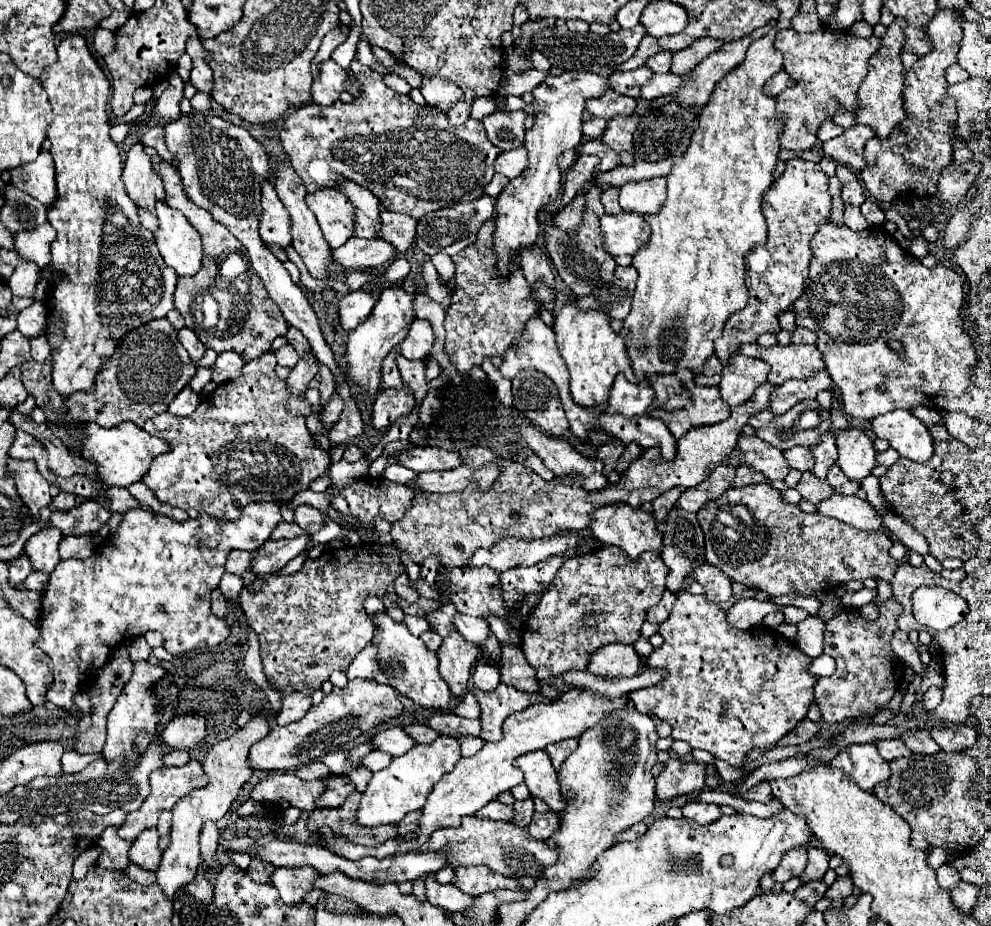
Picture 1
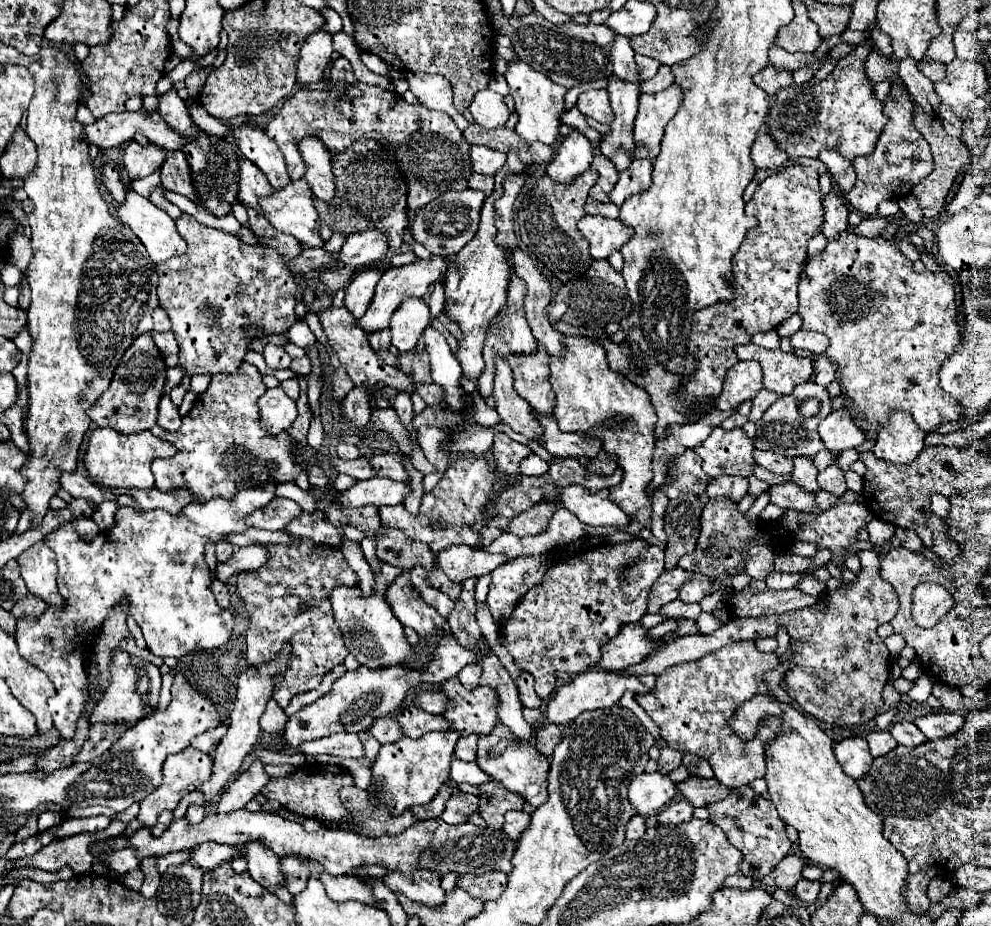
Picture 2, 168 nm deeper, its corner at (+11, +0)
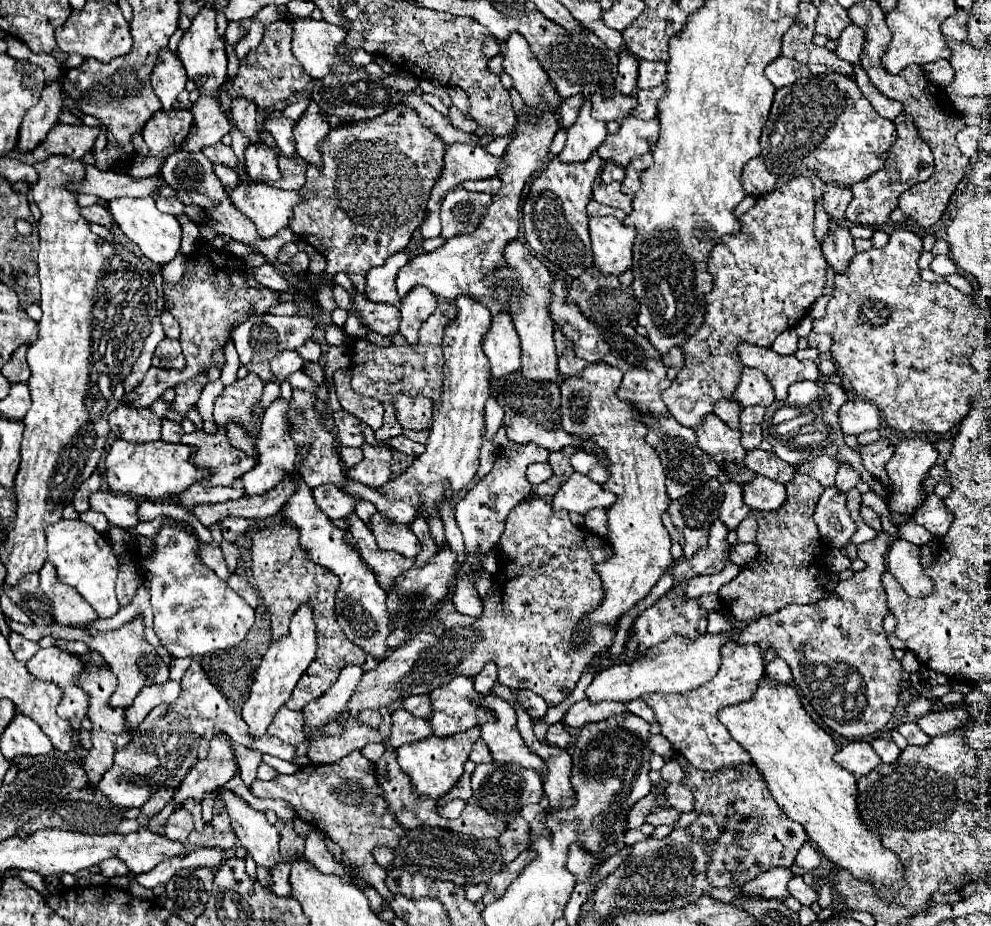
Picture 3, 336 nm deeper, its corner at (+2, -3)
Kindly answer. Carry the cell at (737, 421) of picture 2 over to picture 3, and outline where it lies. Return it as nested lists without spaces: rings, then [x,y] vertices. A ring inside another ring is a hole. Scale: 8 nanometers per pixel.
[[[722,400],[722,402],[718,402],[718,406],[714,406],[714,414],[734,430],[738,430],[738,426],[740,426],[740,422],[738,422],[740,410],[742,408],[732,400]]]

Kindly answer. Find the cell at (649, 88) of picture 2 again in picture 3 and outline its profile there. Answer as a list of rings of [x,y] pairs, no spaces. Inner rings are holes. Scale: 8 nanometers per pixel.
[[[666,86],[650,88],[650,90],[638,90],[638,106],[632,110],[632,116],[638,116],[642,120],[656,118],[656,102],[662,98],[666,92]]]

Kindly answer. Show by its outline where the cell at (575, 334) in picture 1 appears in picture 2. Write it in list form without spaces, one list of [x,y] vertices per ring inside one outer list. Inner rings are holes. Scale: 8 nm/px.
[[[567,335],[565,353],[561,357],[551,357],[551,387],[555,391],[555,419],[559,429],[571,433],[581,431],[603,441],[605,453],[615,457],[625,473],[623,481],[611,489],[611,499],[627,511],[629,517],[637,517],[643,527],[651,527],[651,499],[647,495],[647,485],[653,477],[651,459],[655,447],[655,411],[647,391],[635,387],[621,373],[611,371],[601,343],[581,335]],[[617,413],[633,417],[633,421],[627,421],[621,431],[605,427],[605,421]]]

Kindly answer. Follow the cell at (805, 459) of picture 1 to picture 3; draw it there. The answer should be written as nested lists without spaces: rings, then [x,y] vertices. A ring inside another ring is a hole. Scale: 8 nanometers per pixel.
[[[754,448],[746,454],[744,466],[756,474],[772,478],[774,482],[780,482],[780,484],[788,484],[794,476],[794,468],[790,464],[782,462],[774,452],[764,452],[760,448]]]

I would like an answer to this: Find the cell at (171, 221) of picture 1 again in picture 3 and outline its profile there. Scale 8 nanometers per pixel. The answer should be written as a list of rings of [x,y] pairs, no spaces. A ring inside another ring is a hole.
[[[114,198],[110,200],[110,214],[114,222],[120,226],[120,230],[142,250],[146,258],[150,258],[154,264],[166,264],[170,262],[178,248],[180,248],[180,236],[182,228],[178,220],[172,214],[164,214],[154,206],[152,198]]]

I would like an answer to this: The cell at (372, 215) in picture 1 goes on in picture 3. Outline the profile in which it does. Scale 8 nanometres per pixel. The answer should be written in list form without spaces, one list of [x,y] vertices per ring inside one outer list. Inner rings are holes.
[[[310,102],[306,112],[296,120],[294,126],[294,138],[296,138],[296,152],[314,166],[322,166],[320,152],[316,150],[318,144],[326,138],[330,130],[330,124],[326,122],[326,116],[320,112],[316,102]]]

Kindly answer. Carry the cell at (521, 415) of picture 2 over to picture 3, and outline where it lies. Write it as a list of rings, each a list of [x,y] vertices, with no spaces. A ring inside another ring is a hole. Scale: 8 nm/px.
[[[500,310],[496,316],[492,316],[492,324],[486,332],[482,348],[492,364],[492,374],[496,378],[520,370],[520,342],[512,318],[506,310]]]

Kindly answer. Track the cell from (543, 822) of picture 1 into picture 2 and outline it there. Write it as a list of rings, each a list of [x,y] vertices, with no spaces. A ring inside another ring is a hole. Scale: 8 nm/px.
[[[509,811],[505,815],[505,825],[503,825],[503,831],[511,837],[511,839],[519,839],[521,837],[521,831],[525,831],[525,827],[529,827],[529,819],[531,815],[525,813],[525,811]]]

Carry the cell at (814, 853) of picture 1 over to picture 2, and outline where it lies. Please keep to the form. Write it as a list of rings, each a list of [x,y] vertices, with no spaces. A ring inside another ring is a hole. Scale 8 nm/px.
[[[787,855],[775,871],[771,871],[765,879],[763,885],[769,887],[781,887],[781,889],[793,889],[797,885],[797,881],[803,879],[801,871],[805,869],[805,859],[801,855]]]

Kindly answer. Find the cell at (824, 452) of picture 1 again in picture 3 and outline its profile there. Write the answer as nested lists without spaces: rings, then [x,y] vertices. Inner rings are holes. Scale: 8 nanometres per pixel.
[[[794,474],[786,484],[786,506],[772,512],[760,512],[756,546],[758,556],[742,566],[740,574],[720,588],[720,598],[728,604],[736,620],[748,620],[758,614],[774,614],[788,604],[814,604],[824,596],[820,578],[824,574],[824,558],[828,544],[820,538],[818,526],[812,518],[822,484],[806,474]]]

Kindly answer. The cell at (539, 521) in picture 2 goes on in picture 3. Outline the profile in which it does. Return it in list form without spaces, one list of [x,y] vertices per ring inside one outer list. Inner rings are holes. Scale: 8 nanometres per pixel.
[[[530,494],[518,506],[514,506],[514,510],[510,510],[506,518],[506,528],[496,550],[500,552],[498,572],[492,576],[492,588],[488,596],[482,598],[482,618],[466,618],[464,614],[458,614],[458,610],[454,610],[454,602],[444,598],[440,610],[428,626],[424,626],[416,636],[412,636],[396,650],[392,650],[378,664],[376,670],[366,672],[362,676],[358,690],[348,702],[348,712],[352,716],[358,716],[358,712],[366,708],[376,710],[380,704],[388,706],[410,694],[430,694],[430,690],[450,682],[456,676],[474,678],[490,660],[496,662],[498,676],[504,686],[514,690],[528,688],[540,694],[550,708],[558,706],[570,696],[582,676],[582,670],[586,670],[586,666],[596,654],[608,650],[616,636],[614,630],[596,626],[592,630],[592,638],[582,648],[570,648],[574,626],[586,612],[594,610],[602,600],[604,590],[600,584],[600,576],[594,574],[594,562],[604,562],[610,558],[610,544],[604,538],[592,534],[586,526],[574,526],[566,510],[552,510],[552,496]]]

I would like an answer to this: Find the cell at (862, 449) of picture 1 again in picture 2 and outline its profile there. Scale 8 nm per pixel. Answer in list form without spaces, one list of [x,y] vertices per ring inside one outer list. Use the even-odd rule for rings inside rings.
[[[839,409],[829,413],[819,423],[819,435],[833,455],[843,453],[845,449],[855,449],[865,441],[865,433],[851,421],[847,409]]]

